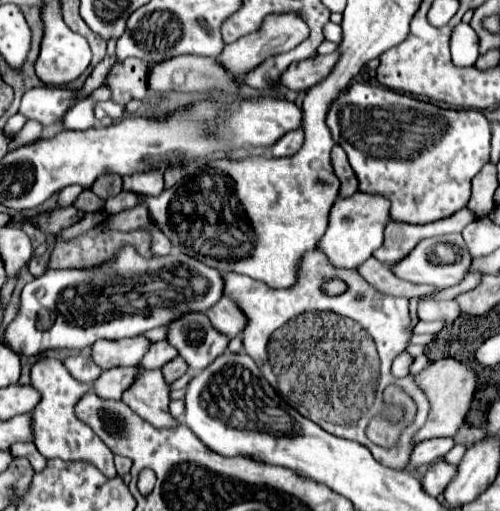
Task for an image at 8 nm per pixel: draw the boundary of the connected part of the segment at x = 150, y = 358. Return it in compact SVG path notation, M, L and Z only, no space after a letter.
M156 341L148 347L140 365L146 369L160 369L162 365L166 365L166 361L170 361L176 355L178 355L178 351L168 341Z

